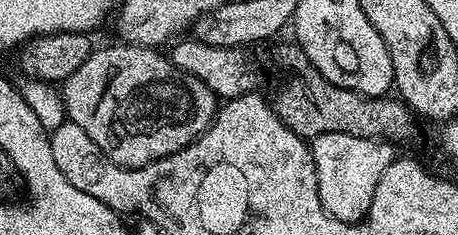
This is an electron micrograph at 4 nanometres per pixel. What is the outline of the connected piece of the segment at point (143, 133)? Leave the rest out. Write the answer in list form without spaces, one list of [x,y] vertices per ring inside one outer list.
[[[121,41],[115,42],[115,44],[115,47],[102,47],[99,51],[98,48],[91,50],[88,61],[84,61],[84,65],[80,65],[80,69],[76,69],[76,73],[72,73],[72,77],[68,77],[61,83],[60,94],[62,96],[62,104],[66,110],[67,120],[76,125],[80,125],[80,129],[84,129],[84,133],[88,133],[88,137],[92,137],[95,145],[113,163],[121,167],[143,167],[149,163],[156,162],[157,159],[168,157],[172,153],[176,153],[180,149],[184,149],[197,141],[208,130],[210,122],[214,119],[214,114],[219,109],[220,100],[218,96],[214,95],[212,89],[208,89],[208,85],[204,85],[196,77],[192,77],[188,73],[176,69],[176,65],[172,65],[170,59],[161,50],[152,47],[136,47],[133,43],[124,43]]]

